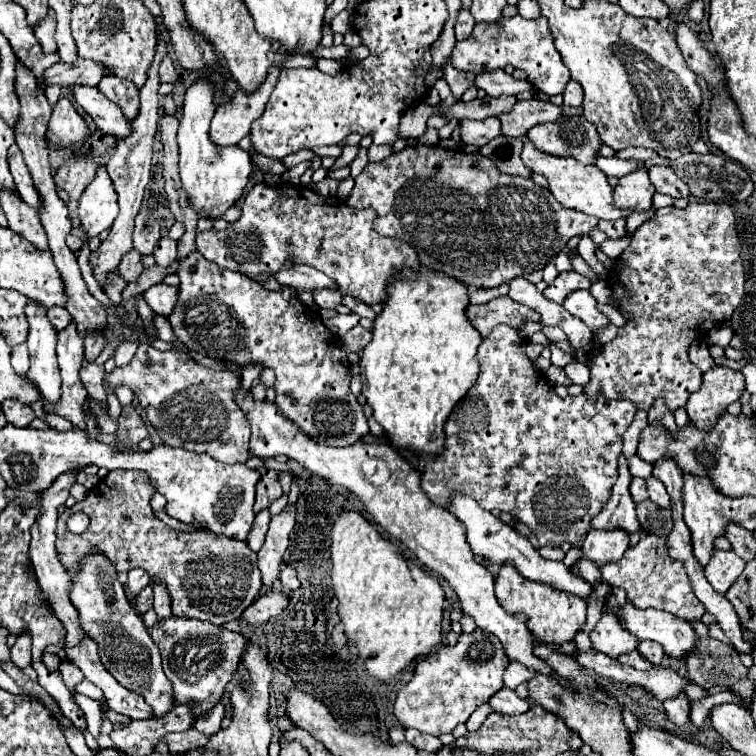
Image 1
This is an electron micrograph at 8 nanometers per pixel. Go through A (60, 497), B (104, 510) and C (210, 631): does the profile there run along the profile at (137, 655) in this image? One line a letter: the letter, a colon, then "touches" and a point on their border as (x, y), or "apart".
A: touches (74, 605)
B: touches (102, 556)
C: touches (162, 667)

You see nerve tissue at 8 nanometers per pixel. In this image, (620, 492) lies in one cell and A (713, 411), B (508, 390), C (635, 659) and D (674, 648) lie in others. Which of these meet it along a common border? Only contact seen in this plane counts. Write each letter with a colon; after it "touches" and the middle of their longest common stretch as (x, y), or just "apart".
A: apart
B: touches (610, 493)
C: apart
D: apart

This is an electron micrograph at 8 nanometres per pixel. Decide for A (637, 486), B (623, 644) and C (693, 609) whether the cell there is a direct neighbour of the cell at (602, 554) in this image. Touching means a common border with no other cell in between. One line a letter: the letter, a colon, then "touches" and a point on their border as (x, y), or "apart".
A: apart
B: apart
C: touches (618, 561)

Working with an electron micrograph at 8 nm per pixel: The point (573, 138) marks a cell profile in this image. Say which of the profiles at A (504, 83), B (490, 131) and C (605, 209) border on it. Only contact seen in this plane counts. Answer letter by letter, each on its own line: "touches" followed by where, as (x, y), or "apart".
A: apart
B: apart
C: touches (557, 155)

